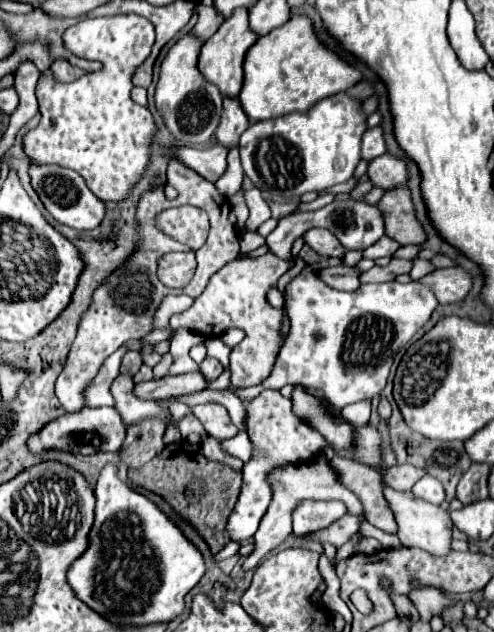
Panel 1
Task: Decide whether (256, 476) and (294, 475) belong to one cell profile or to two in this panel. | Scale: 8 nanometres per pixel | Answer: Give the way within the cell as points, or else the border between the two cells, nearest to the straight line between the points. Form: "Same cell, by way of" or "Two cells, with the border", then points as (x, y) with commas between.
Two cells, with the border (253, 538), (272, 499), (272, 489), (267, 481), (267, 475), (276, 466), (300, 465), (301, 463), (316, 459), (319, 455)

